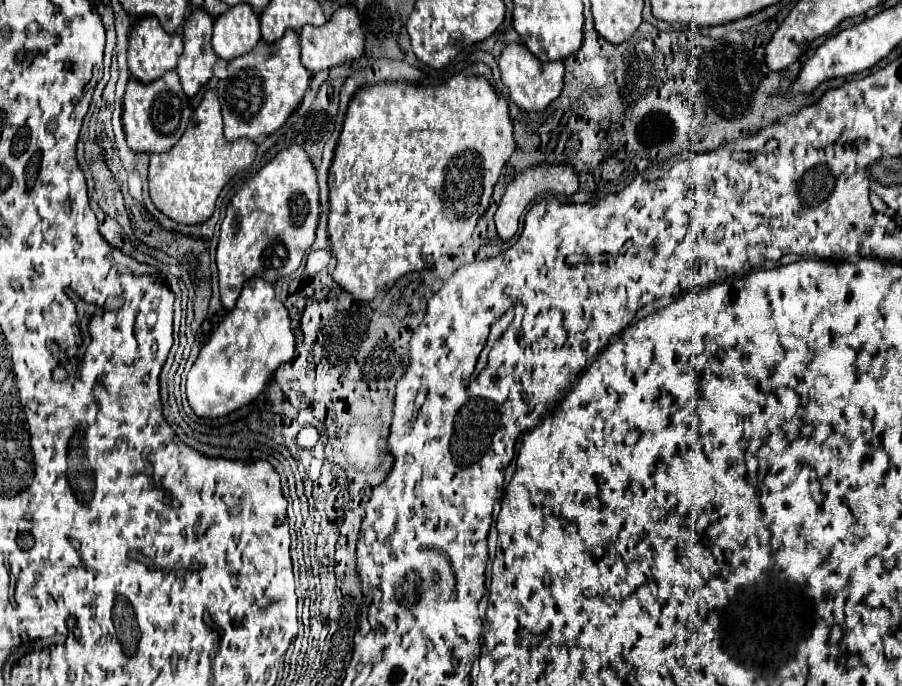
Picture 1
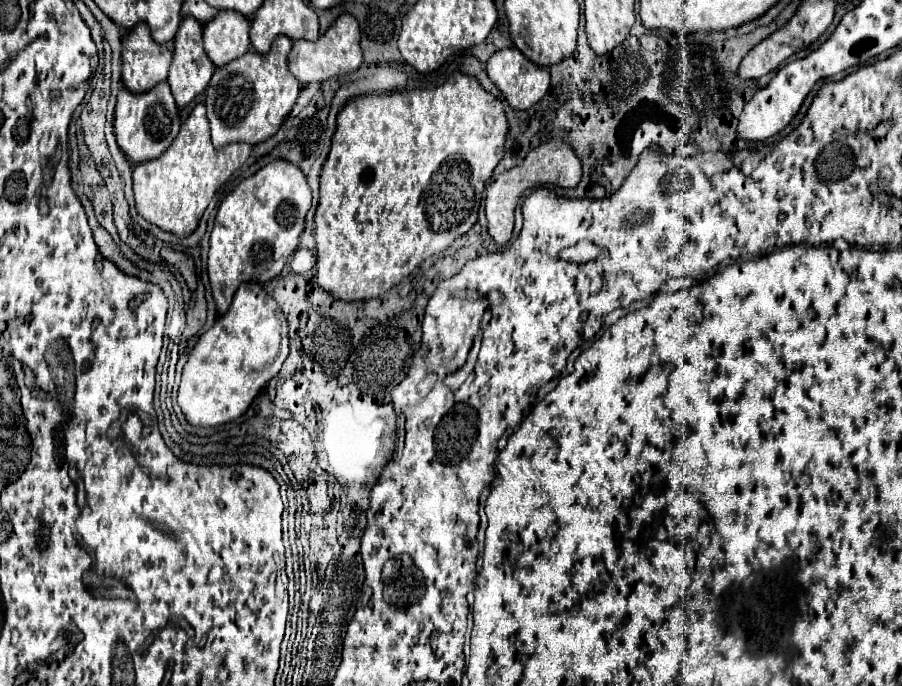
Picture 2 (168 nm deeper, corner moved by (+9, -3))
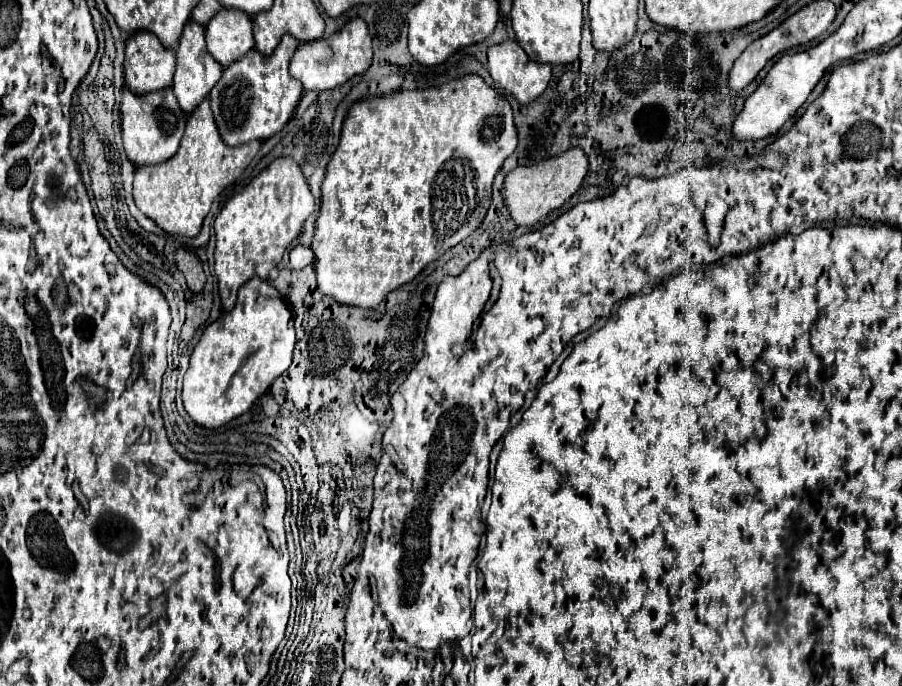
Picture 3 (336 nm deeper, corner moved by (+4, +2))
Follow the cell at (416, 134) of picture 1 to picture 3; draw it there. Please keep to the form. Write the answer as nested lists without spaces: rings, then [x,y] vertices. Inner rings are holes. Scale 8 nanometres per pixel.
[[[465,75],[461,79],[453,79],[441,87],[431,89],[415,89],[415,91],[397,91],[393,95],[383,97],[367,97],[357,101],[345,121],[341,131],[341,141],[337,151],[333,153],[325,179],[321,183],[321,213],[317,217],[315,235],[311,243],[311,251],[315,253],[315,271],[317,271],[317,289],[323,295],[331,295],[337,303],[343,305],[357,305],[363,309],[377,307],[387,293],[395,291],[397,287],[409,283],[417,273],[421,273],[431,261],[439,259],[447,249],[459,245],[463,239],[467,239],[483,221],[493,195],[493,179],[497,171],[501,169],[503,161],[515,151],[517,147],[517,129],[513,123],[513,111],[511,105],[507,105],[507,99],[497,93],[493,87],[489,87],[479,75]]]

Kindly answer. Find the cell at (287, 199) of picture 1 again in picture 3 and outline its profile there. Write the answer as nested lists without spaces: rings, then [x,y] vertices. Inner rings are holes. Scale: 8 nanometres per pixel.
[[[289,157],[275,159],[239,195],[227,201],[215,219],[215,275],[219,279],[219,295],[225,311],[235,307],[237,291],[247,279],[253,275],[267,279],[269,271],[283,259],[287,245],[299,237],[313,207],[315,199],[309,191],[307,179],[301,167]]]

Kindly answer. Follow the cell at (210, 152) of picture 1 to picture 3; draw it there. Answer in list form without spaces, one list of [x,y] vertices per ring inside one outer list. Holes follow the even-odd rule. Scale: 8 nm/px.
[[[205,97],[187,119],[185,135],[181,139],[177,155],[161,165],[143,165],[135,169],[133,181],[135,205],[143,215],[153,219],[163,231],[171,235],[197,237],[201,231],[201,223],[209,213],[215,197],[243,173],[243,169],[257,155],[259,147],[261,141],[251,141],[247,145],[237,147],[225,145],[215,127],[209,99]]]

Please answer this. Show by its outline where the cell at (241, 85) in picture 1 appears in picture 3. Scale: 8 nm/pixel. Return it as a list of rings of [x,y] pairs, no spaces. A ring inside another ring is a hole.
[[[285,35],[271,55],[261,55],[253,49],[249,55],[241,57],[223,71],[223,77],[211,89],[209,99],[217,129],[227,145],[269,139],[293,117],[295,107],[303,95],[301,83],[289,75],[289,59],[293,57],[297,45],[299,41],[293,39],[293,35]]]

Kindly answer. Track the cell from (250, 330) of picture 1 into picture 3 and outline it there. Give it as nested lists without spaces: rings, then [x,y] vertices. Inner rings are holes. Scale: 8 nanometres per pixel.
[[[253,277],[239,289],[237,305],[231,313],[223,313],[217,321],[207,325],[201,339],[197,341],[189,369],[183,379],[183,407],[189,413],[189,417],[205,429],[217,429],[225,425],[227,421],[247,413],[251,405],[267,393],[273,379],[277,379],[293,359],[293,347],[295,347],[295,329],[293,329],[293,315],[285,299],[277,293],[275,287],[269,283]]]

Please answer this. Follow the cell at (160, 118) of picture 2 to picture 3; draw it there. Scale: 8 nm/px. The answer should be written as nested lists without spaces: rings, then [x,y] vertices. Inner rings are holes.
[[[123,89],[121,101],[121,129],[123,129],[123,145],[129,161],[137,167],[141,165],[157,165],[171,159],[185,131],[185,113],[177,105],[173,89],[155,91],[149,95],[135,95],[129,89]]]

